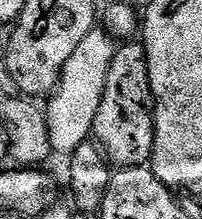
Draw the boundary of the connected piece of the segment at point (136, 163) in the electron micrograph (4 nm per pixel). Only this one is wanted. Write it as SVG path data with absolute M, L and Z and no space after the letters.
M124 42L115 49L109 64L108 81L102 94L101 106L91 135L102 149L109 165L117 169L138 168L147 165L152 158L155 142L153 98L148 59L140 42Z

